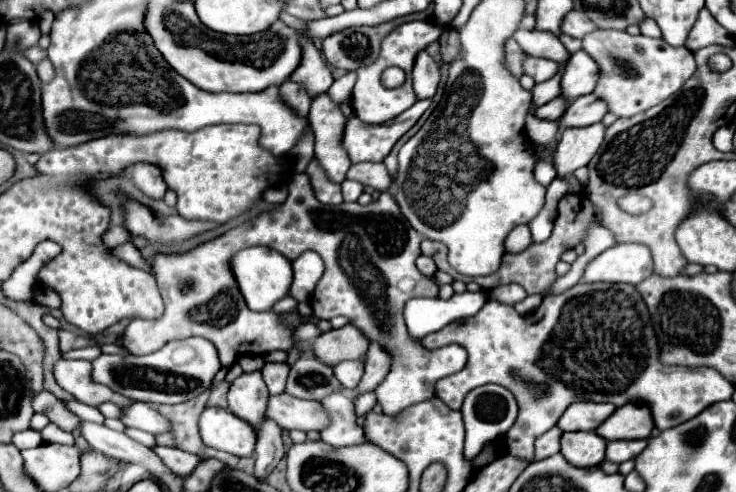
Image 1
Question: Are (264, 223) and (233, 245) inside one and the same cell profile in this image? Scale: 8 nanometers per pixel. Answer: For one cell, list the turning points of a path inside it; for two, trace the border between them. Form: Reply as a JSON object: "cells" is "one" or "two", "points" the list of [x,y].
{"cells":"one","points":[[251,236]]}

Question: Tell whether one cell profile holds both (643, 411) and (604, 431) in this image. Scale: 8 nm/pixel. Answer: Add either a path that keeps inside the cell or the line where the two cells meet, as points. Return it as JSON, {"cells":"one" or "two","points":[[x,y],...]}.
{"cells":"one","points":[[624,419]]}

